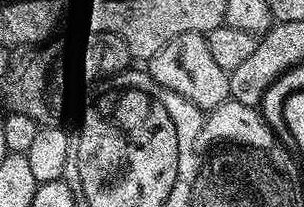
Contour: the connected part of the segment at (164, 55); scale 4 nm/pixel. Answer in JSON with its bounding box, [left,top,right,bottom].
[150,33,229,112]

